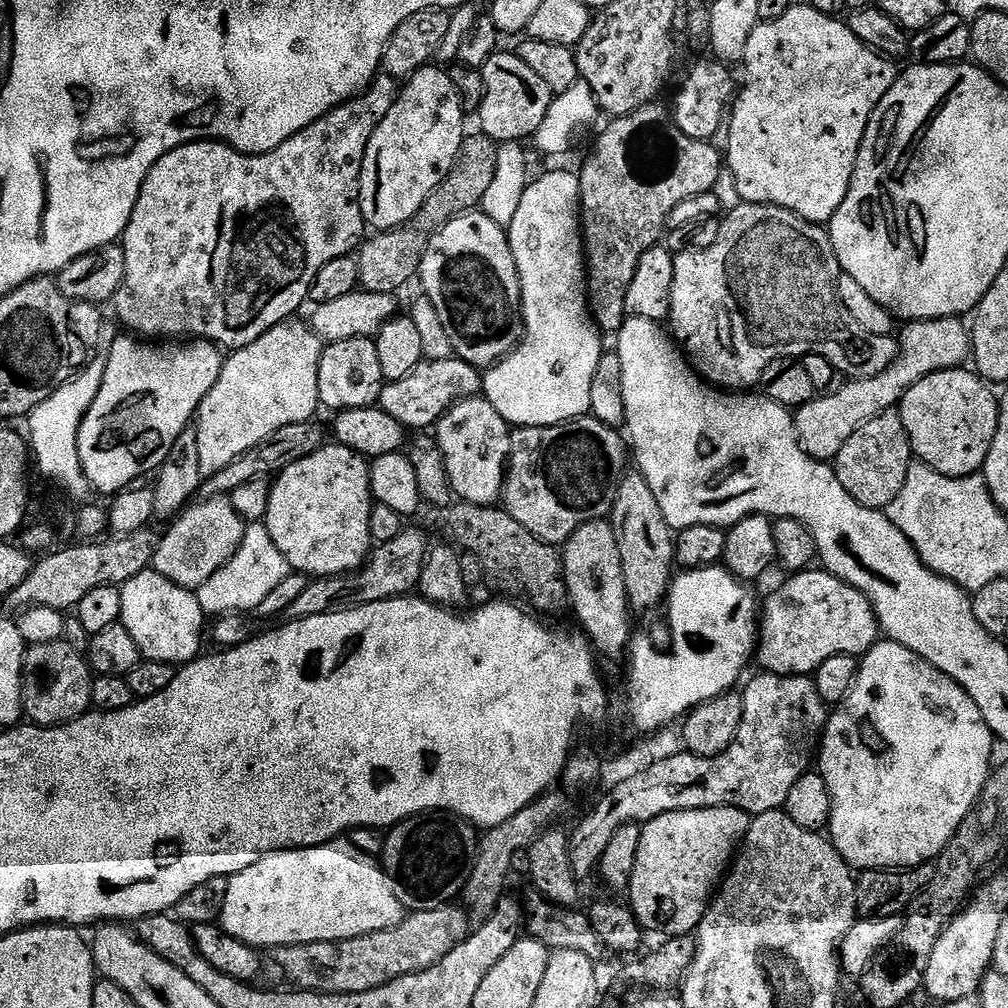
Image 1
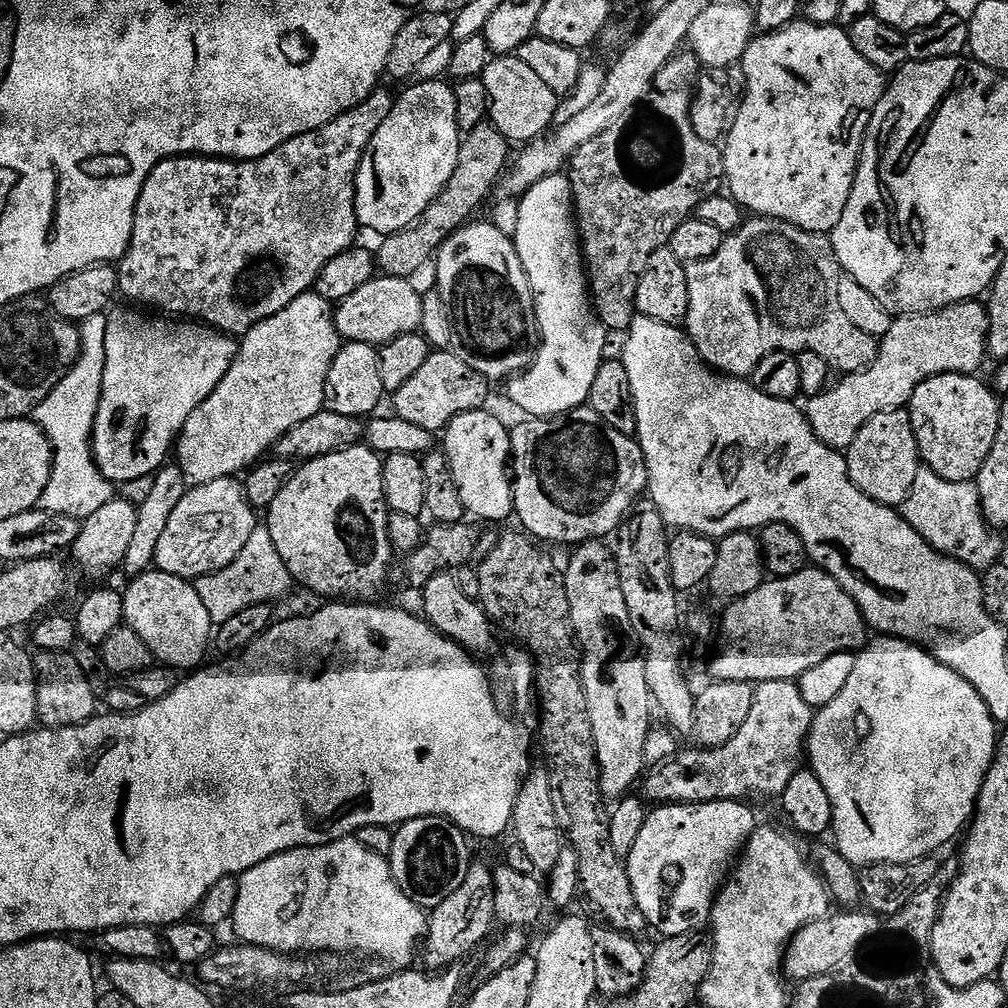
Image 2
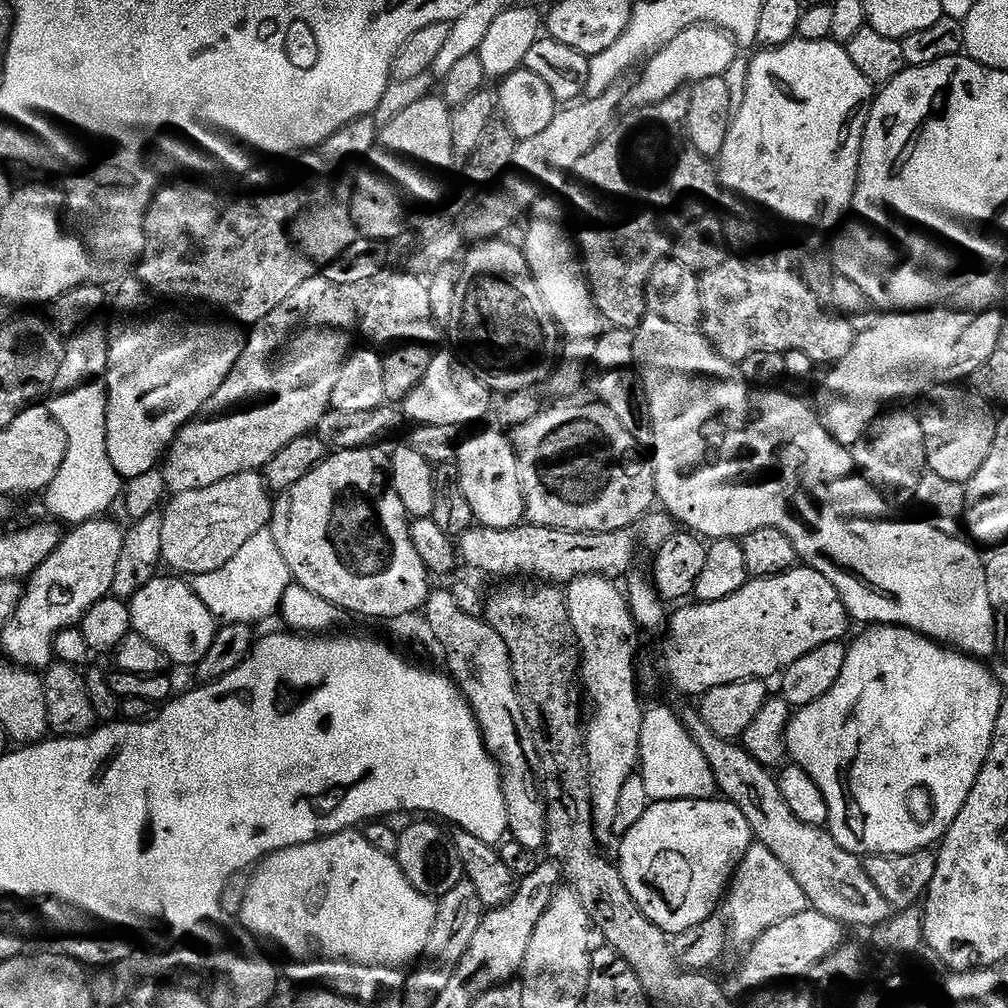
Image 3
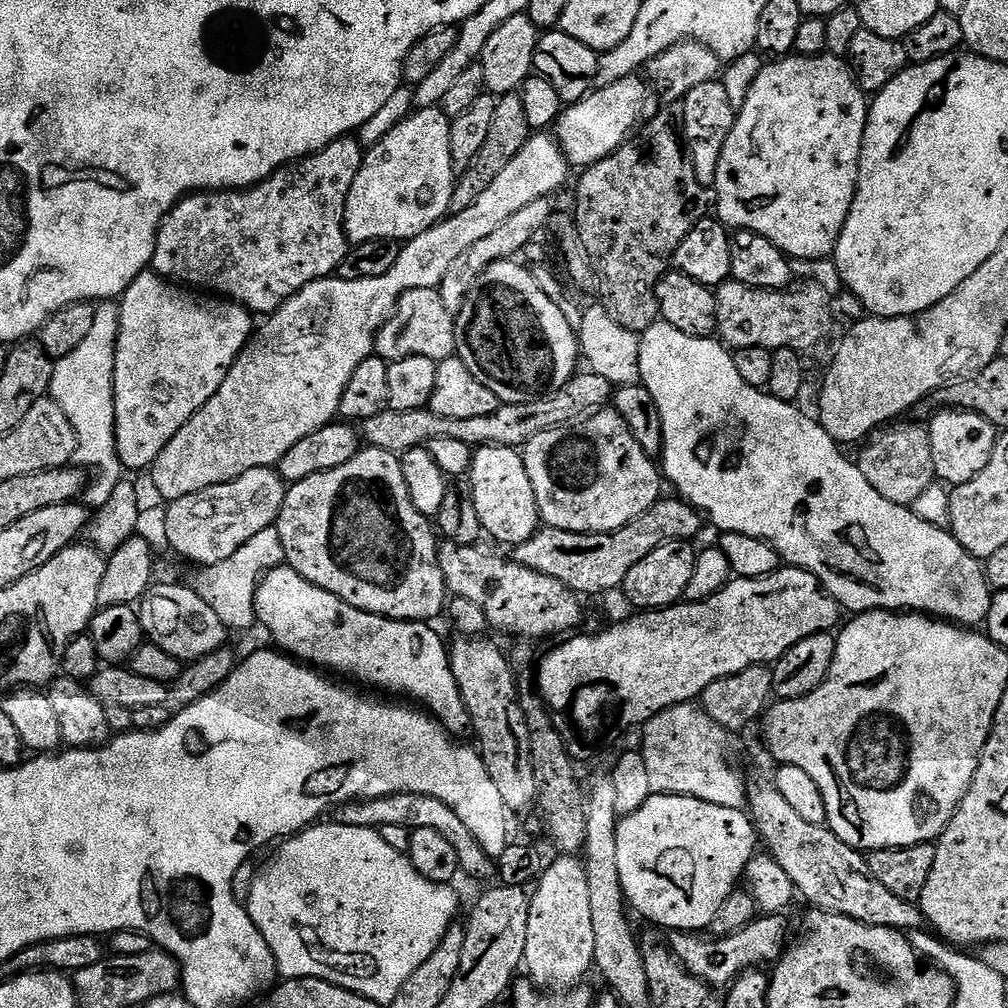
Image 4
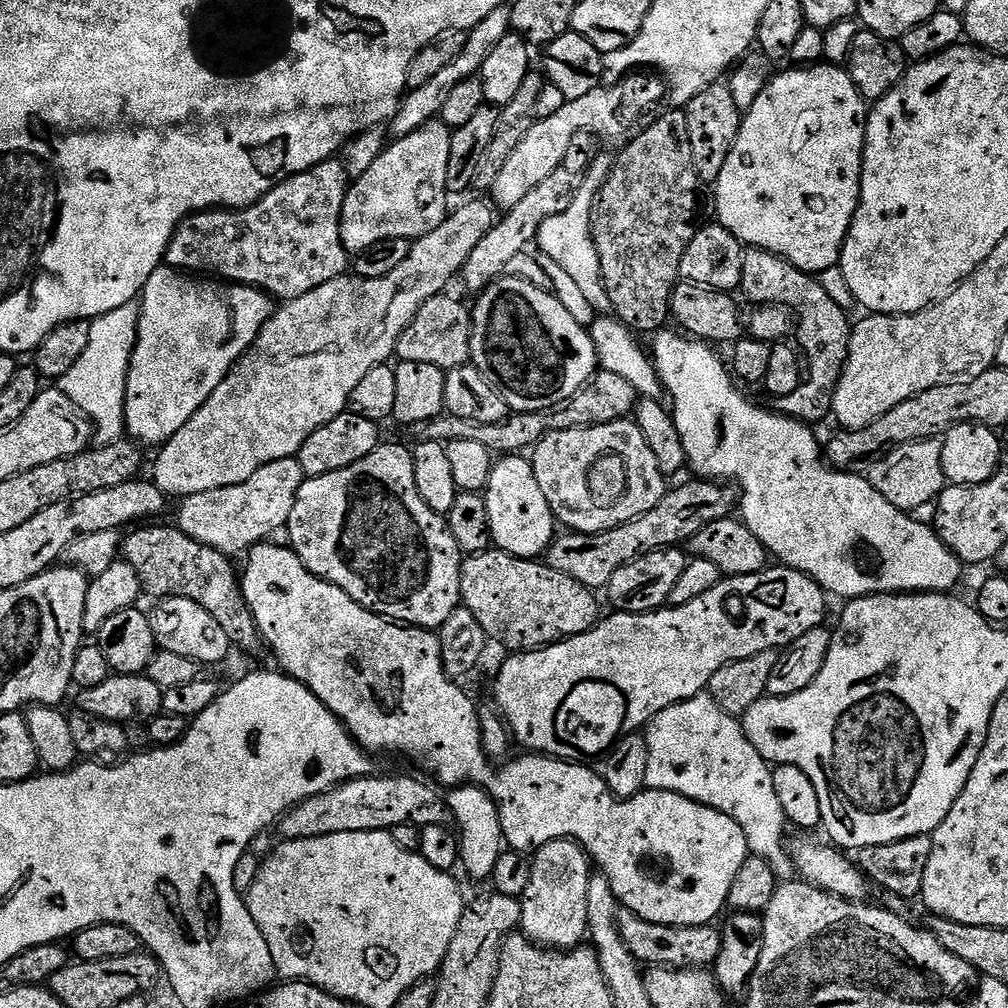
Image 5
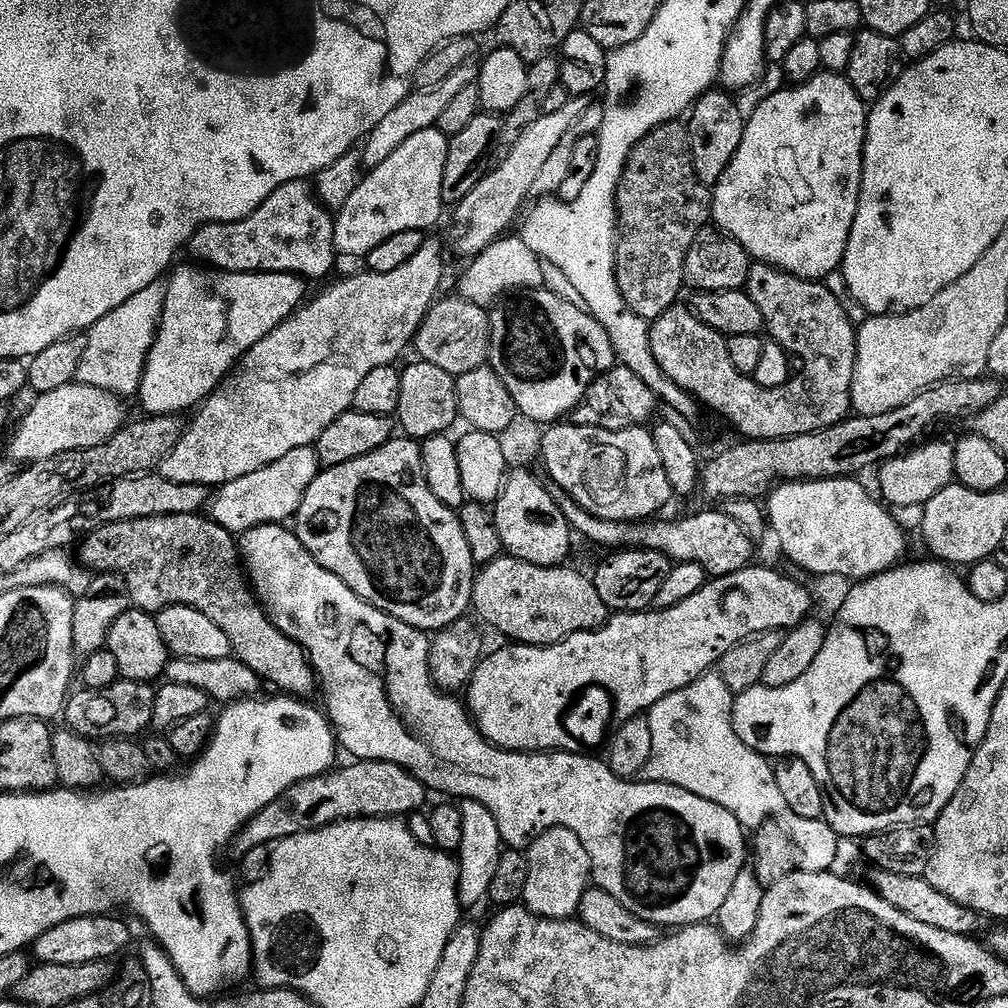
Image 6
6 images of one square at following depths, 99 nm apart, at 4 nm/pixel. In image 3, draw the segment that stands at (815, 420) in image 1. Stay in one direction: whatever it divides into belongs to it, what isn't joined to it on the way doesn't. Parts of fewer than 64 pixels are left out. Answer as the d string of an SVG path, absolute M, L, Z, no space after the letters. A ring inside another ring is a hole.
M984 272L981 276L976 276L973 280L968 280L959 285L956 291L952 293L950 299L943 303L937 304L931 308L917 310L914 312L893 312L891 314L884 314L879 317L874 326L865 332L859 333L854 342L854 346L850 346L850 354L846 354L846 358L842 358L838 363L831 365L827 369L828 377L824 380L824 389L817 394L814 399L814 407L820 417L820 424L826 426L826 430L830 434L830 438L834 438L845 446L857 444L859 440L867 434L869 427L880 419L882 413L889 406L896 406L899 400L908 400L911 396L916 396L927 393L929 390L936 387L938 384L954 384L963 381L965 378L971 378L981 366L988 361L990 354L994 354L1001 347L1000 335L1004 332L1004 312L1000 307L1004 304L1004 284L992 272Z

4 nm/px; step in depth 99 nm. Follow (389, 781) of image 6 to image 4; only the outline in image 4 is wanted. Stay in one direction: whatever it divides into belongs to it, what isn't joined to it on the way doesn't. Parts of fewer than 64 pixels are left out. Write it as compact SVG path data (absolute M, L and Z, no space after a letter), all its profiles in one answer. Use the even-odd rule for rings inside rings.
M403 792L402 794L390 794L373 800L353 800L351 804L342 804L335 809L334 820L337 824L346 826L358 826L359 828L374 828L379 830L382 826L406 826L409 830L414 828L433 828L454 846L454 854L458 854L458 866L463 875L473 876L476 880L493 879L496 876L496 862L470 834L470 829L446 806L446 802L438 802L438 798L430 798L426 794L414 794Z

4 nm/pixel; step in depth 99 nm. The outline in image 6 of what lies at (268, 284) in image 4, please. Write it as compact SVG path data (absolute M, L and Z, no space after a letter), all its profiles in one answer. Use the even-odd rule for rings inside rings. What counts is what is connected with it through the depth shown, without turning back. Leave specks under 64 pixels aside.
M308 180L286 182L254 210L245 220L233 224L204 224L198 229L192 239L188 241L187 251L197 256L199 263L211 266L222 272L285 272L294 274L309 281L320 280L332 272L332 267L338 261L336 239L334 238L334 216L331 211L318 199L315 187L311 188Z

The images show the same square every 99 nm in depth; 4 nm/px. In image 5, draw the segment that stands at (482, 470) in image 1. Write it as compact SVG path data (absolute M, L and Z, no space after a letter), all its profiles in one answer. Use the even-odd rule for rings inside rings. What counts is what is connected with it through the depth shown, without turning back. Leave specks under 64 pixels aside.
M501 455L492 465L483 498L490 514L493 545L523 560L534 560L547 553L558 535L558 517L546 500L546 494L542 494L542 486L538 486L538 478L527 455Z

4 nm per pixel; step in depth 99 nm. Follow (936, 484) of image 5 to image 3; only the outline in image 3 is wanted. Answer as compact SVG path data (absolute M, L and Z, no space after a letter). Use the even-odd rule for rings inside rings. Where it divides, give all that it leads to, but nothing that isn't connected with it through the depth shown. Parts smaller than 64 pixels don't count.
M892 410L887 414L881 415L880 419L869 427L867 434L864 435L864 437L862 437L857 444L851 445L850 451L852 453L852 460L854 463L856 463L856 472L863 476L864 479L869 480L874 487L879 488L881 493L889 494L888 492L893 492L893 494L896 496L908 496L908 498L912 498L915 497L916 491L918 490L918 482L922 482L925 472L928 471L928 459L926 458L926 438L922 434L922 426L920 425L919 415L912 413L911 416L911 414L908 412L896 411L900 410Z

